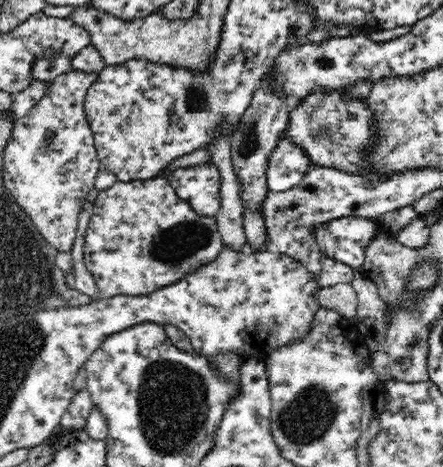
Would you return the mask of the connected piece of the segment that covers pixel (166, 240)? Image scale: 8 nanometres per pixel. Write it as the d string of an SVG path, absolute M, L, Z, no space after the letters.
M167 177L149 180L120 182L101 190L93 202L93 210L87 224L83 244L83 260L95 280L102 298L114 295L146 295L174 284L194 273L198 268L210 264L221 252L223 245L215 218L202 216L182 201Z

